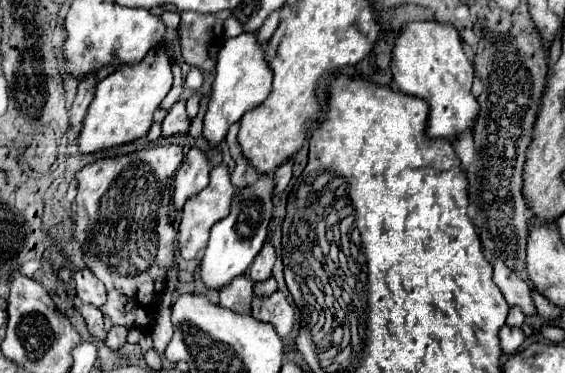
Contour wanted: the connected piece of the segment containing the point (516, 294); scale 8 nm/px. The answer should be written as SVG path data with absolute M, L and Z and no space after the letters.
M494 258L494 282L502 290L506 302L514 308L520 308L524 316L534 316L536 306L532 302L532 290L530 286L512 270L508 270L498 258Z

